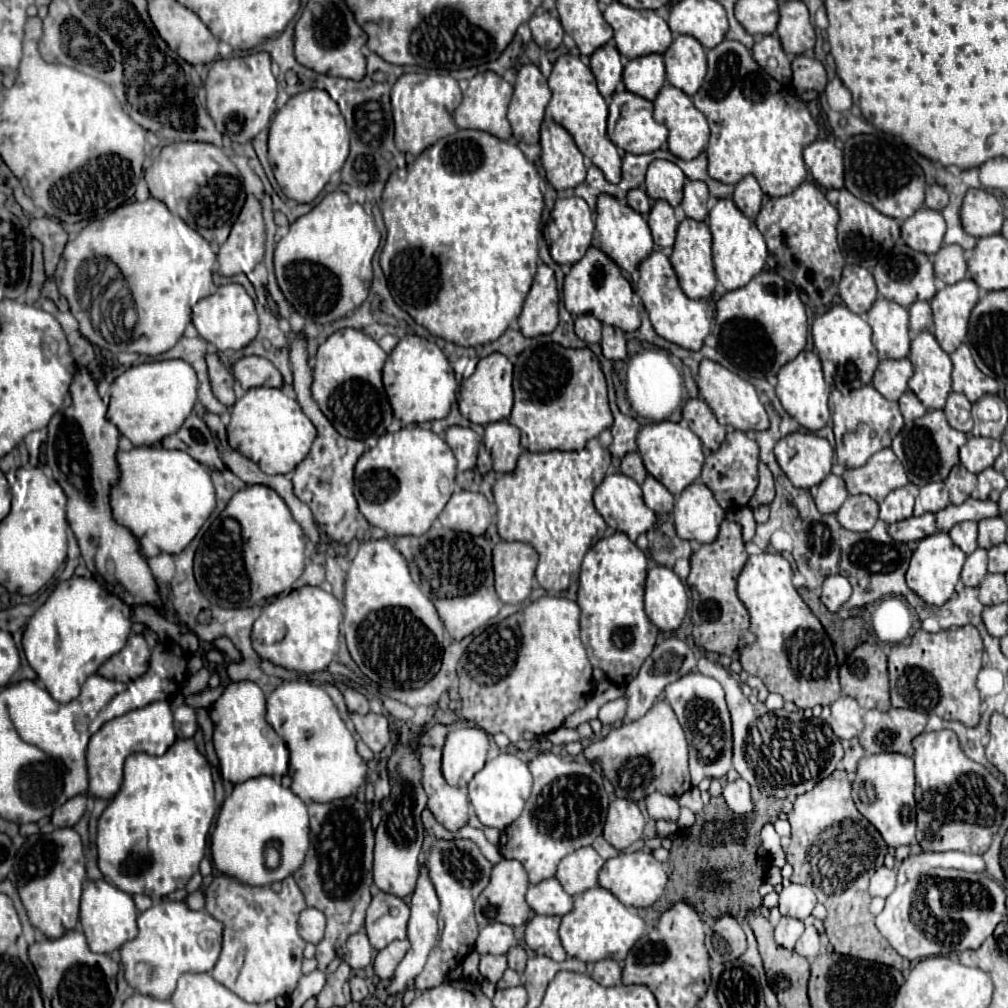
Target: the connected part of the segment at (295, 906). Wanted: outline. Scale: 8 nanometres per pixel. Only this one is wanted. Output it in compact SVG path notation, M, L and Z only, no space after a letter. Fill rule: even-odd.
M224 874L214 876L206 890L206 912L224 926L222 952L214 966L216 980L228 986L228 970L238 970L230 990L254 1004L290 996L302 976L300 966L306 942L298 934L298 914L304 908L304 894L292 876L282 882L280 892L268 886L246 886Z

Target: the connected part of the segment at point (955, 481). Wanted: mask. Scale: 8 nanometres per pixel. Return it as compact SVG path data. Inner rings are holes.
M956 464L950 470L950 476L946 478L946 488L950 492L952 504L962 504L974 490L974 486L976 486L976 474L968 472L962 464Z

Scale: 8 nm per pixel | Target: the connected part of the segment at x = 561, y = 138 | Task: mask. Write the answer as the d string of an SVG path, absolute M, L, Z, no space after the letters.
M552 118L542 124L542 166L546 170L548 182L560 192L566 188L576 188L586 178L586 166L574 138Z

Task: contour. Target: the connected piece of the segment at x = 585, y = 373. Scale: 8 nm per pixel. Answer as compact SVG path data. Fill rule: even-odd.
M548 342L536 348L526 348L514 364L514 408L508 418L510 424L522 432L522 446L530 452L550 450L582 450L588 440L596 438L602 430L612 426L612 412L608 406L606 378L602 374L598 356L590 348L564 348L556 342Z

